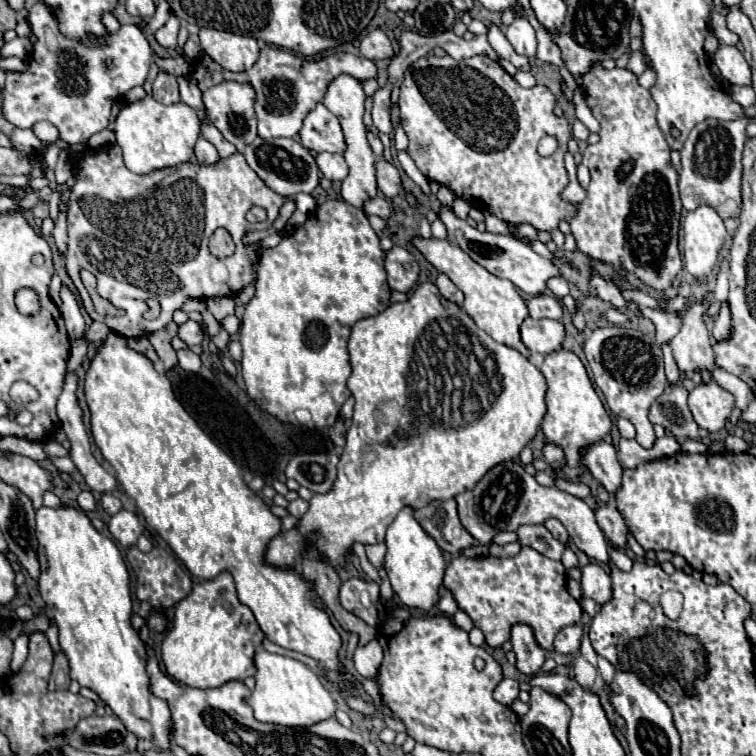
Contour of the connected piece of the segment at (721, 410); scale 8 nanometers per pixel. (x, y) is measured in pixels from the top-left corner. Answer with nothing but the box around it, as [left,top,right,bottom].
[688,383,734,433]

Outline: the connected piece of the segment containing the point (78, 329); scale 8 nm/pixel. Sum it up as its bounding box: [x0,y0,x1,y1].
[60,287,84,339]

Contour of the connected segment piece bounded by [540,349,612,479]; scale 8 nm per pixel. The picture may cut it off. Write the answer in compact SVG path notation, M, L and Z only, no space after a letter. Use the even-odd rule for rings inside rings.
M560 349L552 355L544 357L544 363L540 367L542 375L546 377L546 415L542 419L542 431L546 435L548 441L558 443L564 453L566 453L566 467L562 473L554 473L550 471L554 477L556 475L564 475L568 479L576 479L582 473L582 461L580 461L580 453L586 445L592 445L596 441L602 441L612 427L612 421L600 401L600 397L596 395L592 381L586 373L584 363L570 351Z

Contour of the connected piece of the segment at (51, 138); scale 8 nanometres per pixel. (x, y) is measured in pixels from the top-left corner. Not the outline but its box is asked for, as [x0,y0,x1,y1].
[32,121,58,151]

